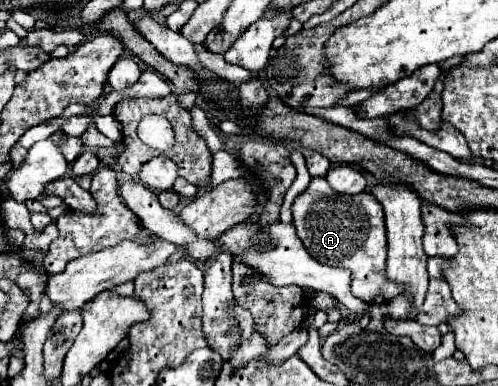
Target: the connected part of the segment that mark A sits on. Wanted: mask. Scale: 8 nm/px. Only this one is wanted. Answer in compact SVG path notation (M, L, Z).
M312 178L308 188L294 200L292 204L294 226L298 238L310 250L314 258L326 262L330 266L342 266L352 272L352 294L362 298L368 304L390 302L398 296L398 286L386 278L386 232L384 232L384 212L380 202L370 192L360 192L356 196L346 196L330 188L324 178Z

